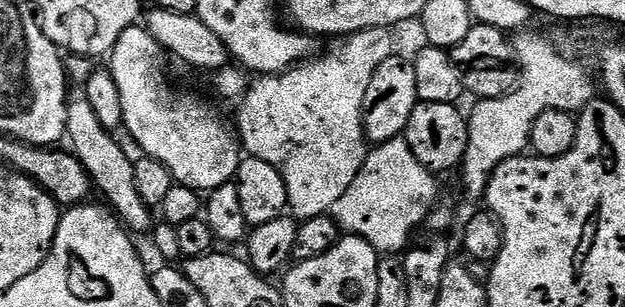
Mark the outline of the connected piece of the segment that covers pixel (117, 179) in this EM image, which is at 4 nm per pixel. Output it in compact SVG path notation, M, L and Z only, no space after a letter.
M85 90L71 94L68 99L68 125L66 126L69 146L73 154L84 165L84 169L90 174L90 182L95 188L102 190L102 195L115 215L127 228L134 231L149 232L152 227L150 215L152 208L140 197L140 189L136 189L136 173L134 172L135 160L114 140L115 136L107 127L100 125L100 117L88 105Z

